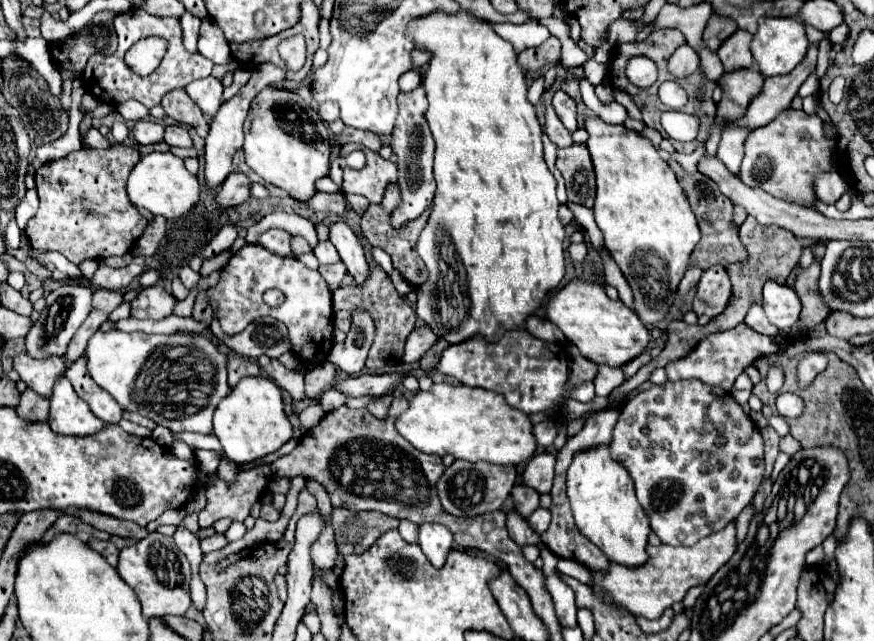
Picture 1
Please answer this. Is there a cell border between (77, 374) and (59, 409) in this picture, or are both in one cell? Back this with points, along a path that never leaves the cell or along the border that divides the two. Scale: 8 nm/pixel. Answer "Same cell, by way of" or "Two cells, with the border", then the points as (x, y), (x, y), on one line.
Two cells, with the border (65, 376), (68, 378), (69, 383), (72, 383), (76, 394), (88, 404), (93, 415), (96, 415), (100, 420), (104, 420), (109, 425)

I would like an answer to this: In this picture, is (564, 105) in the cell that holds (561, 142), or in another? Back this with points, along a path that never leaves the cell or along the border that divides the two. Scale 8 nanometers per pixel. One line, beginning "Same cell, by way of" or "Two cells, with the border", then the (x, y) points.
Two cells, with the border (549, 101), (555, 108), (556, 114), (558, 114), (558, 116), (560, 117), (562, 124), (564, 124), (564, 126), (571, 133)

